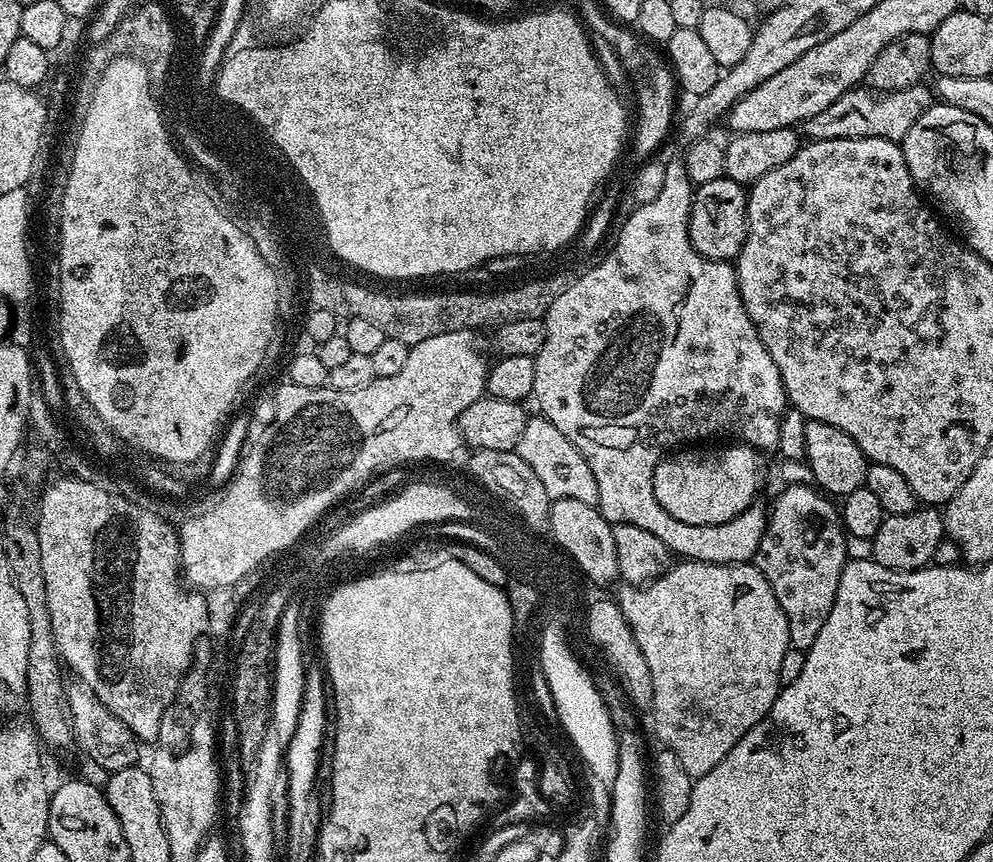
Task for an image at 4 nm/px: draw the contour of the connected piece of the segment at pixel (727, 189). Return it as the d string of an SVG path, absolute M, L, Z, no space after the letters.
M727 178L699 185L692 194L688 233L692 245L706 260L735 261L748 233L748 193L745 185Z

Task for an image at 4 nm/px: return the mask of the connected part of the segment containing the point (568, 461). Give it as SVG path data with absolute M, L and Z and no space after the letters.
M539 414L529 415L526 428L522 430L522 438L517 442L514 451L522 458L522 462L530 465L530 470L538 474L542 486L546 486L552 500L575 498L578 502L598 505L598 482L594 482L594 474L590 474L590 466L586 466L586 458L574 445L554 426Z

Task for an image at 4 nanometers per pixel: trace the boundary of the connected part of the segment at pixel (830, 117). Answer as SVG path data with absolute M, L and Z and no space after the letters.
M921 82L897 92L878 92L868 86L850 89L838 102L830 102L826 110L805 120L802 132L809 141L841 140L842 138L886 138L903 142L910 126L926 114L934 103L934 92L927 83Z

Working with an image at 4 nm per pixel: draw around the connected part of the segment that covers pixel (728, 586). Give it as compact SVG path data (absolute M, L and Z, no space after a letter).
M681 559L673 563L656 580L651 580L643 586L624 586L621 592L614 596L620 605L622 614L634 634L634 642L638 642L638 650L642 650L642 658L646 658L646 666L650 666L650 678L652 679L652 724L656 727L656 736L663 747L671 750L682 762L682 770L692 777L702 774L710 774L734 746L747 732L752 729L768 711L774 706L776 695L782 687L780 683L780 671L782 670L782 654L790 647L790 630L786 626L786 614L782 614L782 606L778 606L778 598L774 598L774 590L770 590L770 582L756 569L755 563L742 564L711 564L701 560Z

